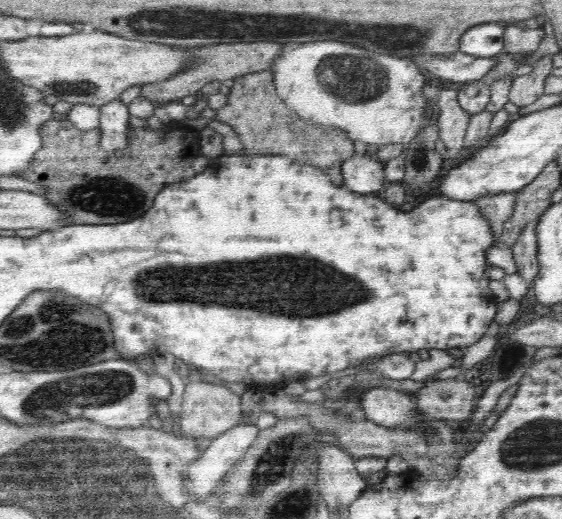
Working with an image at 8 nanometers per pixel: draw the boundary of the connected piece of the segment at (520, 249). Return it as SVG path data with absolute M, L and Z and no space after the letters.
M540 217L524 226L517 237L517 242L511 247L513 258L516 260L516 266L518 266L517 273L528 282L529 292L531 292L532 281L539 272L536 255L538 240L536 240L536 234L534 234L534 227L538 225L539 219Z

